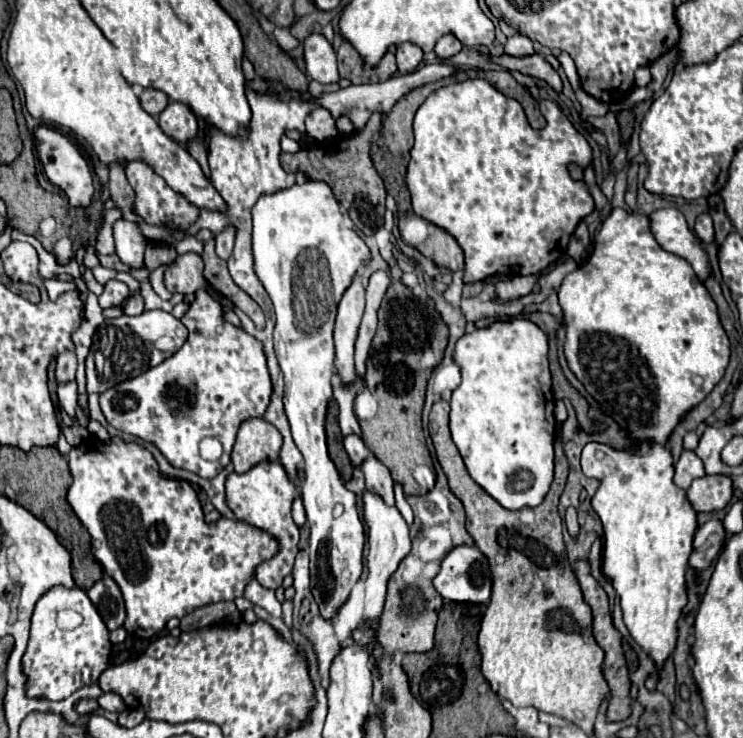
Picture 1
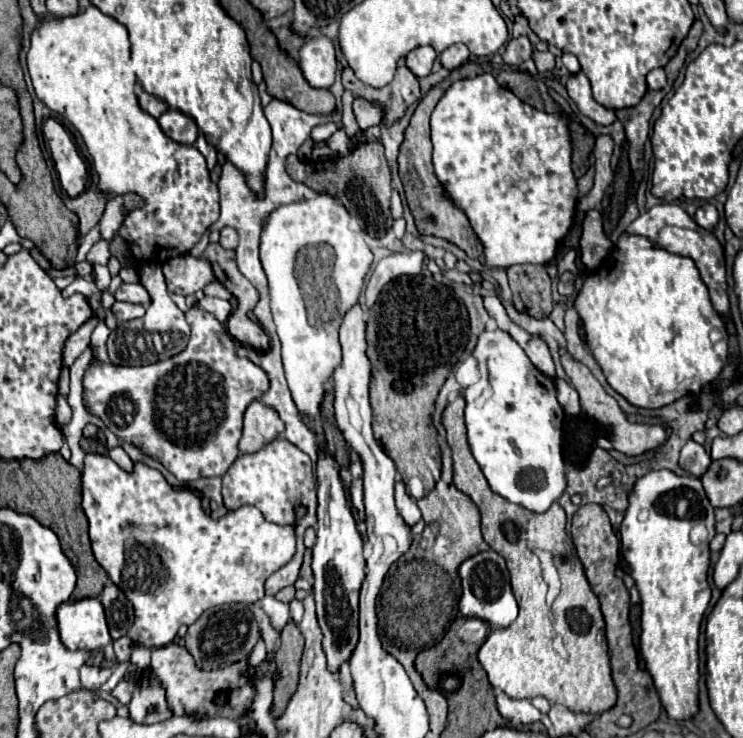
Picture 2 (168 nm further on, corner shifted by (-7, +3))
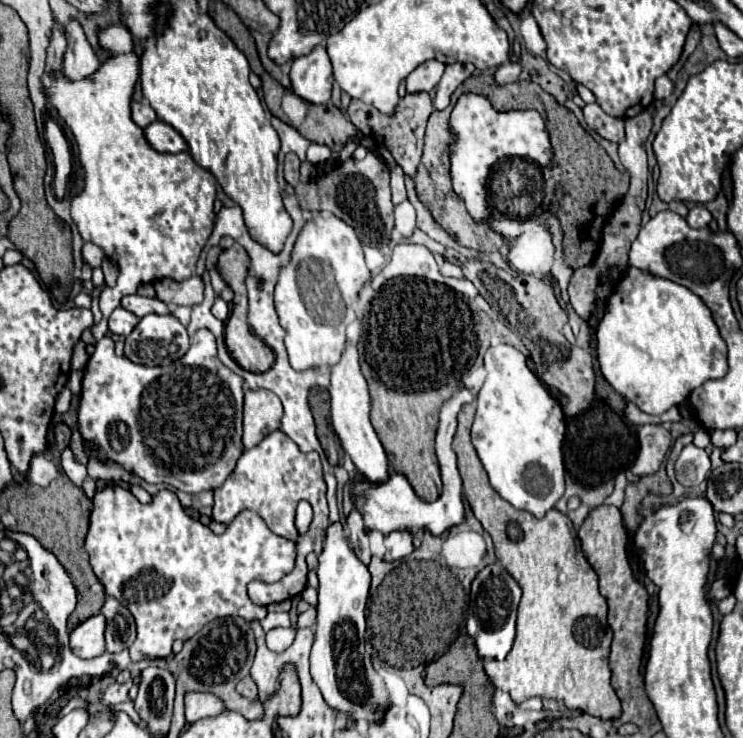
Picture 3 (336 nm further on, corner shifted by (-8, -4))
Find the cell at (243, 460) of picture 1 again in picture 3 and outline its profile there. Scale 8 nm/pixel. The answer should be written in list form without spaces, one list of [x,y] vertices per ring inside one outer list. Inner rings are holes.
[[[245,391],[243,411],[243,445],[255,447],[263,437],[281,427],[283,407],[271,391]]]

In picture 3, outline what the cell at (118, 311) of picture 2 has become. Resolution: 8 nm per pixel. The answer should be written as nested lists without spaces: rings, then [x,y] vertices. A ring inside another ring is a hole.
[[[117,307],[109,317],[109,331],[117,335],[129,335],[137,323],[139,323],[137,315],[123,307]]]

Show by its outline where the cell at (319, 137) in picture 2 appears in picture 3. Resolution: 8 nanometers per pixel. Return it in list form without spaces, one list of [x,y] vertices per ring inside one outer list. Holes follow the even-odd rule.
[[[311,143],[309,149],[307,149],[307,159],[311,163],[321,163],[321,161],[327,161],[331,157],[331,149],[327,145],[321,145],[321,143]]]

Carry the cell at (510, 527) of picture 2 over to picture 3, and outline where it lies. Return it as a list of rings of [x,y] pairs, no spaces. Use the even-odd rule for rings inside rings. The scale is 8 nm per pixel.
[[[467,403],[459,411],[459,425],[453,439],[463,493],[483,529],[491,535],[497,559],[523,589],[515,643],[503,661],[487,661],[485,673],[495,689],[511,695],[515,705],[521,705],[529,697],[547,697],[599,719],[617,719],[621,715],[621,703],[609,683],[611,669],[607,659],[611,629],[607,623],[607,603],[599,593],[595,571],[583,557],[571,532],[572,521],[559,511],[547,511],[543,519],[535,519],[531,513],[515,509],[495,493],[471,445],[469,427],[473,415],[475,403]],[[557,570],[558,577],[559,573],[565,575],[563,585],[557,583]]]

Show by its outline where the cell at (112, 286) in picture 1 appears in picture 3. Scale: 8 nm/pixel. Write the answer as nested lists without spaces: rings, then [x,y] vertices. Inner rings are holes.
[[[127,295],[121,299],[121,307],[135,313],[137,317],[145,317],[149,313],[171,313],[171,309],[161,301],[161,299],[151,299],[151,297],[143,297],[143,295]]]

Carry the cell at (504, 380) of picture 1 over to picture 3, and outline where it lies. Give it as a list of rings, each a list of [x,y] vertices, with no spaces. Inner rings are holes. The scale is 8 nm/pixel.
[[[511,345],[489,347],[485,353],[485,371],[487,379],[475,401],[477,413],[471,427],[473,447],[483,469],[487,471],[491,487],[515,509],[529,511],[531,515],[541,519],[565,493],[565,465],[561,451],[565,437],[563,407],[527,367],[527,357]]]

